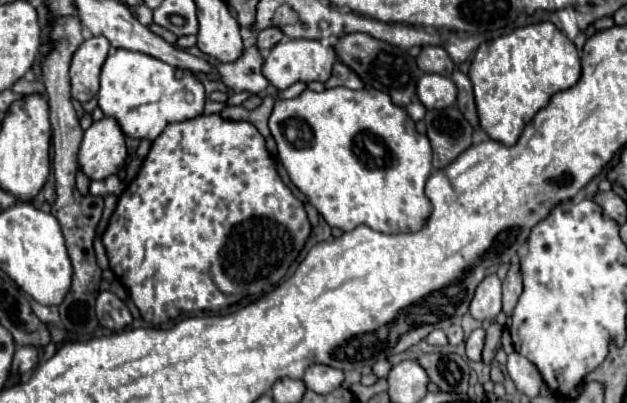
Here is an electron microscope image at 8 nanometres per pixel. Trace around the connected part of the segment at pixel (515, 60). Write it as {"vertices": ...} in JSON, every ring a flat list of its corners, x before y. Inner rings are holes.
{"vertices":[[546,21,482,43,474,55,468,77,474,85,480,127,492,139,510,147,516,145,522,129,554,93,578,83,580,55,574,43,558,31,554,23]]}

